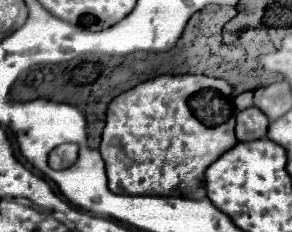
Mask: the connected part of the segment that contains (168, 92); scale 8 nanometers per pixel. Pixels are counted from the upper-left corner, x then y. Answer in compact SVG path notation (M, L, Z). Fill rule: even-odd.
M165 75L139 83L137 87L115 97L107 109L107 123L99 147L107 165L109 189L119 195L175 195L187 199L203 199L205 169L217 161L223 151L231 149L238 142L235 135L235 107L231 95L227 95L227 89L231 87L215 77Z

